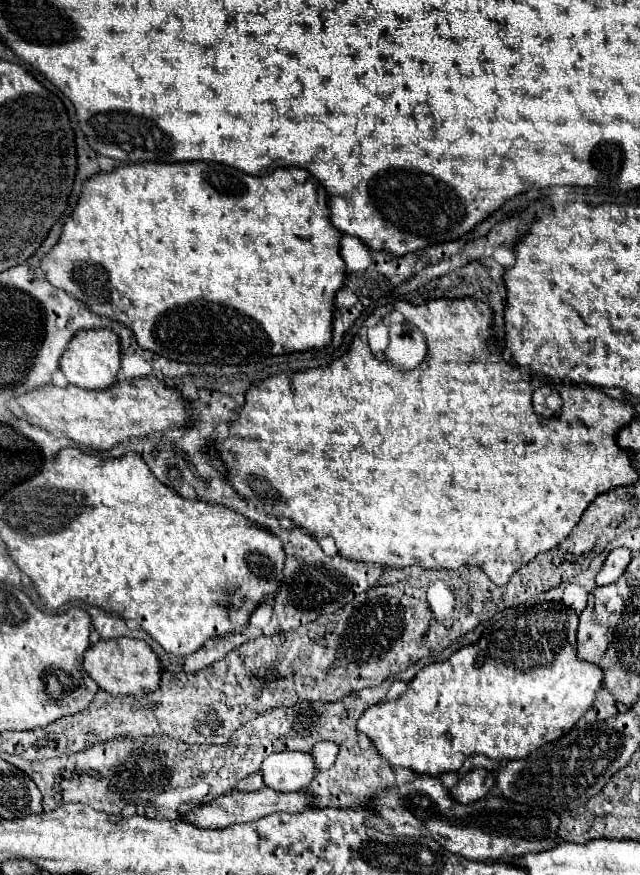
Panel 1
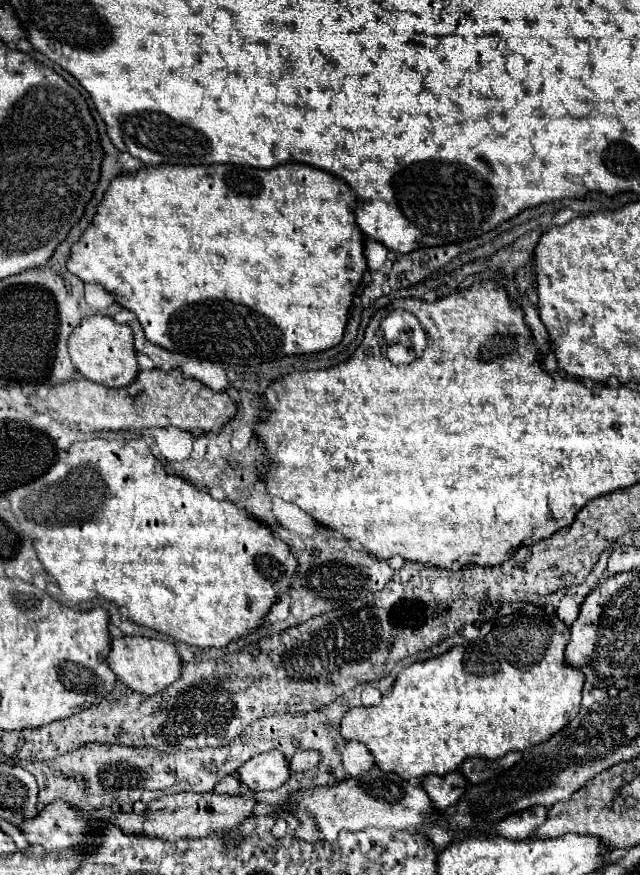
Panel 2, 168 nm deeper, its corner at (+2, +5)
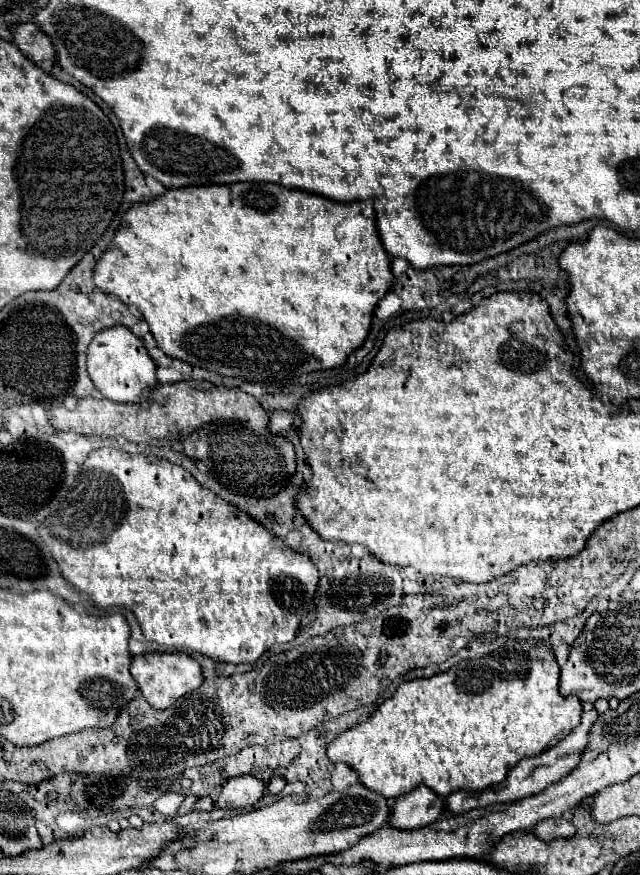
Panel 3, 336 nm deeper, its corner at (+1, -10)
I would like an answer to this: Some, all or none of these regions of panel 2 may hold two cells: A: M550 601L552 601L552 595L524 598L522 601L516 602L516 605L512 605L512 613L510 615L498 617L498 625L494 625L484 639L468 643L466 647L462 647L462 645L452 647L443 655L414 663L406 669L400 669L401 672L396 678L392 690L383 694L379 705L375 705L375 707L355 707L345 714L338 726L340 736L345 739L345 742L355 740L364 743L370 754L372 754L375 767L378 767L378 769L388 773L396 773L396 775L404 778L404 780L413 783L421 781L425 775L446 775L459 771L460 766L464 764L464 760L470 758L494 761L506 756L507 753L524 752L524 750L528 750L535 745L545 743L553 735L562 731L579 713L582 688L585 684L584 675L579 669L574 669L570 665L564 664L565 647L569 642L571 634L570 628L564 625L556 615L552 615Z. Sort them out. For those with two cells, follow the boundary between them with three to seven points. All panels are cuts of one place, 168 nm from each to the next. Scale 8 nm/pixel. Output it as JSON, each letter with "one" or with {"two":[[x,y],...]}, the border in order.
{"A":"one"}

